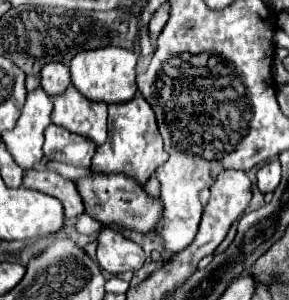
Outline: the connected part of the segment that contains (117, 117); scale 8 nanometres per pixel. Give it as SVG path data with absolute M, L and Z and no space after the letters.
M136 95L128 103L108 105L108 139L102 147L96 149L90 169L94 173L124 173L136 183L146 183L152 173L168 159L168 153L162 149L162 139L156 127L156 117L146 99Z

